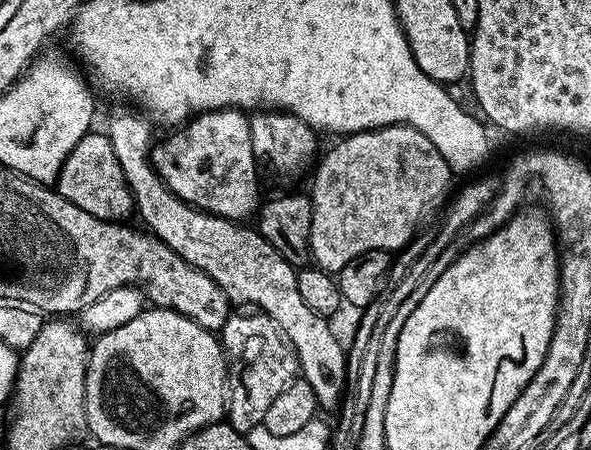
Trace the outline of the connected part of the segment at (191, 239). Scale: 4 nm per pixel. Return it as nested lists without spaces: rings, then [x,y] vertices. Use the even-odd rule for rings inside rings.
[[[121,111],[111,116],[107,134],[111,149],[115,149],[115,157],[123,169],[123,177],[127,177],[136,214],[141,214],[142,221],[146,223],[144,226],[156,238],[162,239],[176,255],[183,257],[183,261],[207,273],[207,277],[211,277],[211,281],[223,289],[230,304],[250,303],[253,306],[250,308],[272,317],[285,342],[297,356],[300,378],[311,385],[318,408],[325,409],[329,403],[325,391],[331,390],[336,383],[341,385],[346,382],[343,368],[346,366],[347,351],[335,341],[328,329],[326,316],[311,313],[303,297],[299,297],[295,267],[289,264],[292,262],[280,255],[252,226],[209,215],[177,199],[153,168],[151,152],[155,142],[154,128],[144,114],[133,111]]]

